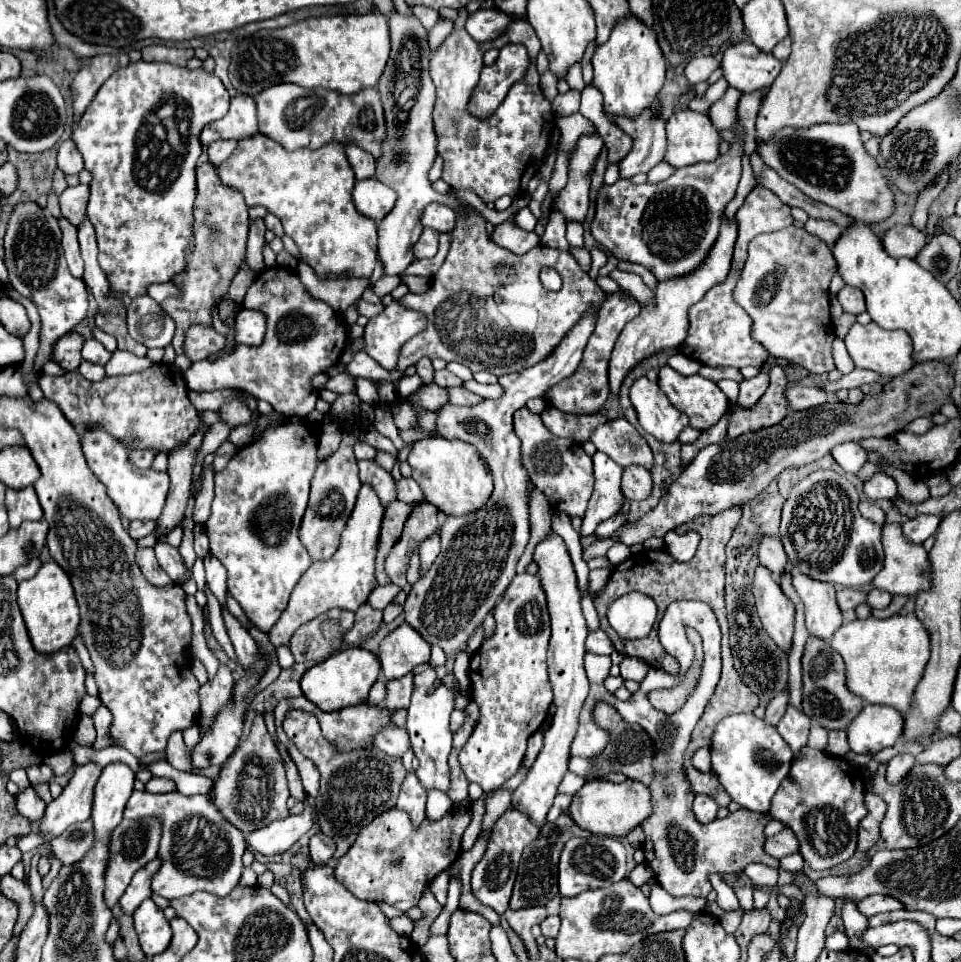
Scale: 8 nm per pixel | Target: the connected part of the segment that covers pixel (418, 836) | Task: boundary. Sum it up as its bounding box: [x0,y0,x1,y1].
[335,809,471,911]

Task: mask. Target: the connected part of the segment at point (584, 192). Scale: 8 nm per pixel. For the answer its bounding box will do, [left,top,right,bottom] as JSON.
[555,135,603,223]

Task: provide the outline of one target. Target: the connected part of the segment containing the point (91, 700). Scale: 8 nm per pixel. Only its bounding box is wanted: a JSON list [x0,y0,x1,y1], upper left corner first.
[79,695,103,715]

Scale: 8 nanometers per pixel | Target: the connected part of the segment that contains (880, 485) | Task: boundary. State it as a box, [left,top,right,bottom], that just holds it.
[863,473,897,499]

